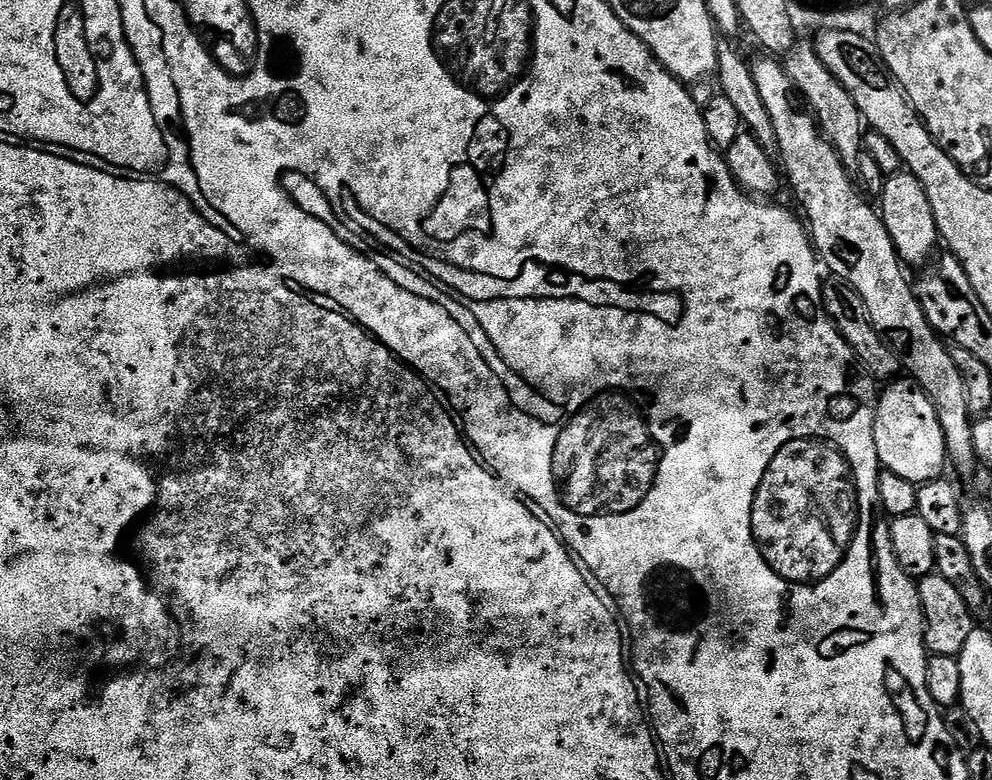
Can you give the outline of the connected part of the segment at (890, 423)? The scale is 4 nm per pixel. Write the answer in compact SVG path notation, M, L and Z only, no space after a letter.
M900 378L889 383L879 393L874 418L874 446L878 450L881 465L887 471L906 478L917 486L927 480L938 480L945 475L944 464L949 463L946 438L934 414L934 406L928 395L911 379Z

